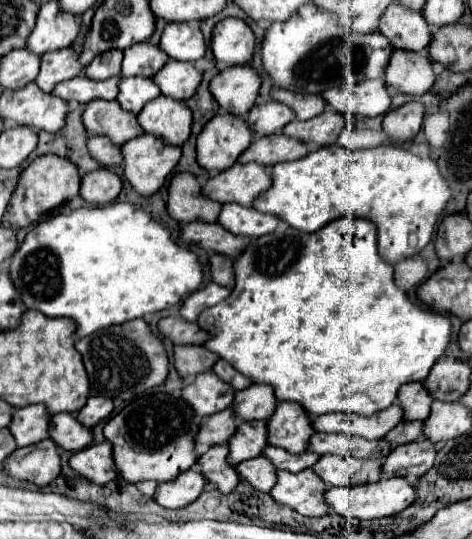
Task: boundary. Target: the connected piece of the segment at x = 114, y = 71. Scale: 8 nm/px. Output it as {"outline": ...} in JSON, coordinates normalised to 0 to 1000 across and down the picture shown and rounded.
{"outline":[[[252,91],[206,102],[180,124],[180,139],[189,147],[231,147],[231,143],[244,143],[244,139],[256,139],[256,109],[261,109],[261,95],[252,95]]]}

